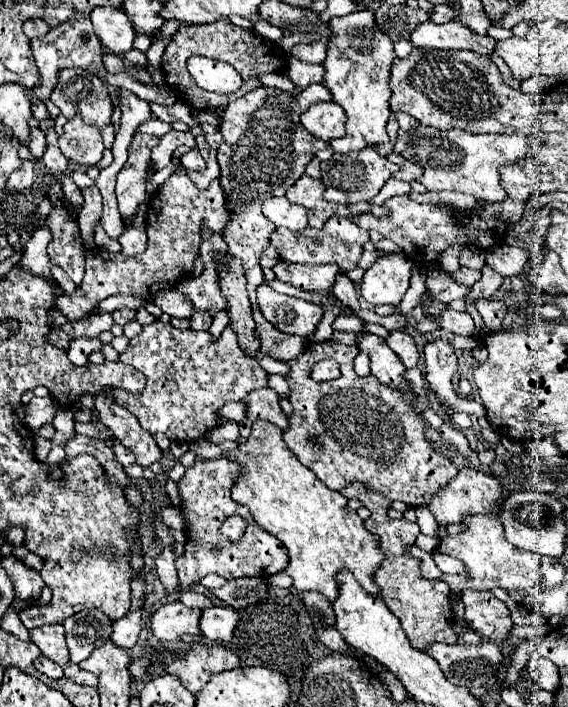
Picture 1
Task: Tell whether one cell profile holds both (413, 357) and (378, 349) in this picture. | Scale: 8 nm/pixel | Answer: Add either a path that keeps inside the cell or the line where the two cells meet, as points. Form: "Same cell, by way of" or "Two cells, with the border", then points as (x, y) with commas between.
Two cells, with the border (386, 340), (387, 345), (394, 351), (394, 354), (397, 354), (402, 366), (405, 366), (406, 369)

